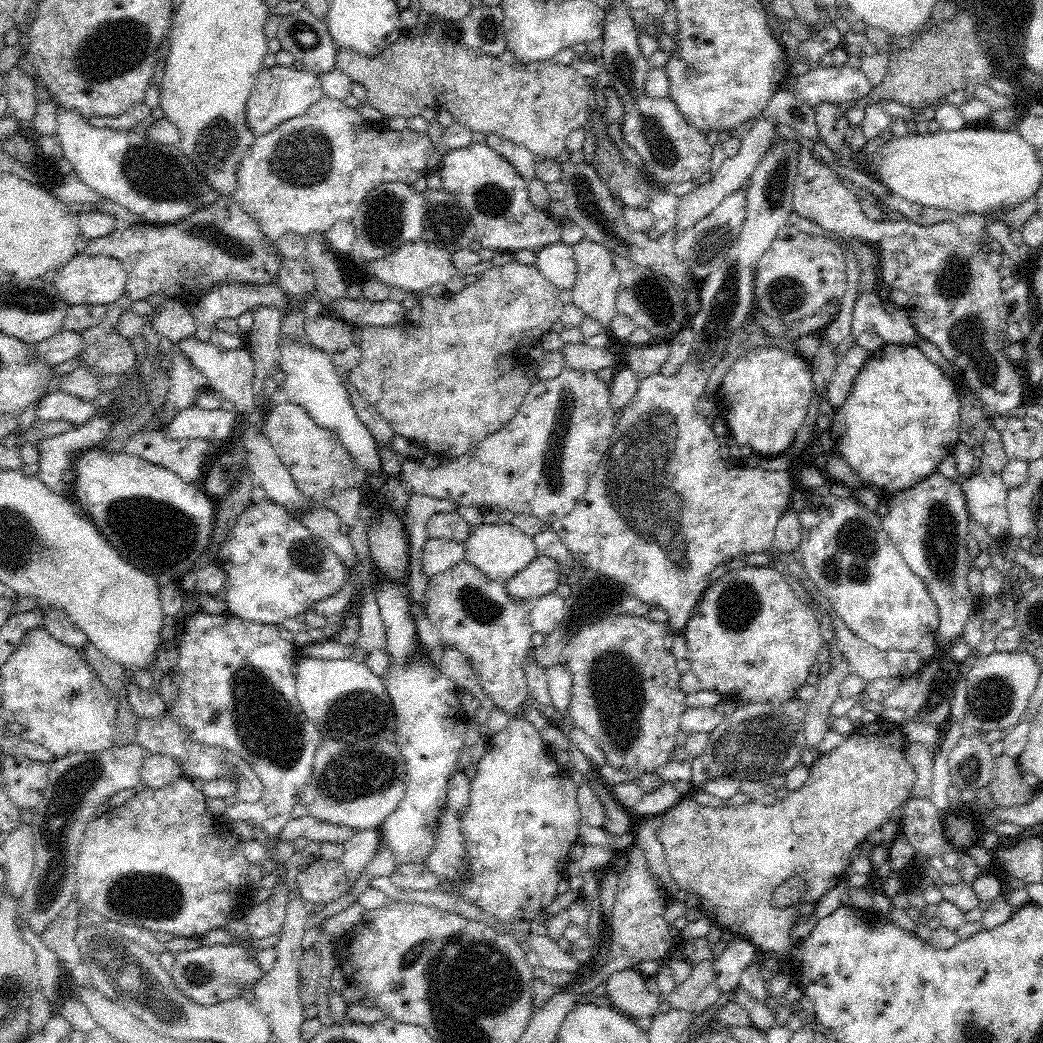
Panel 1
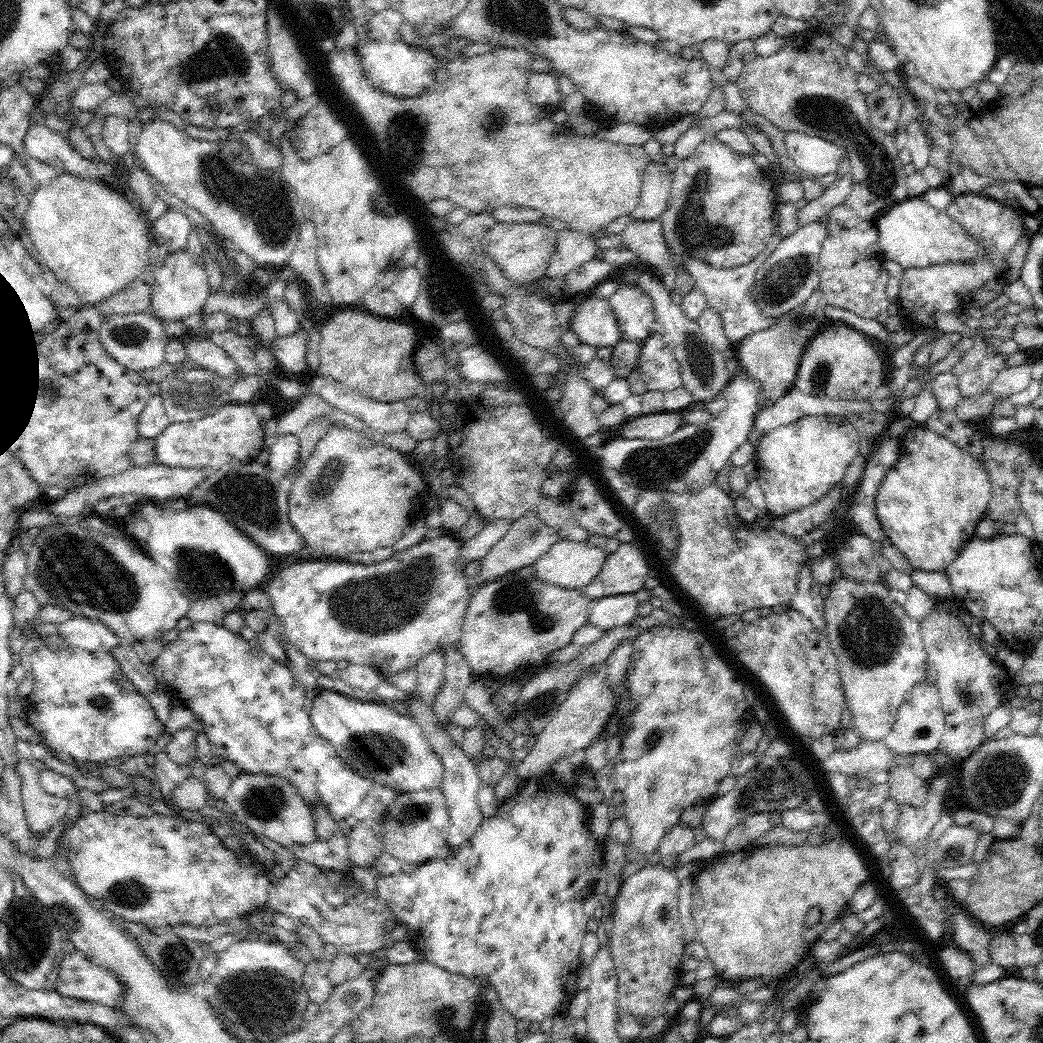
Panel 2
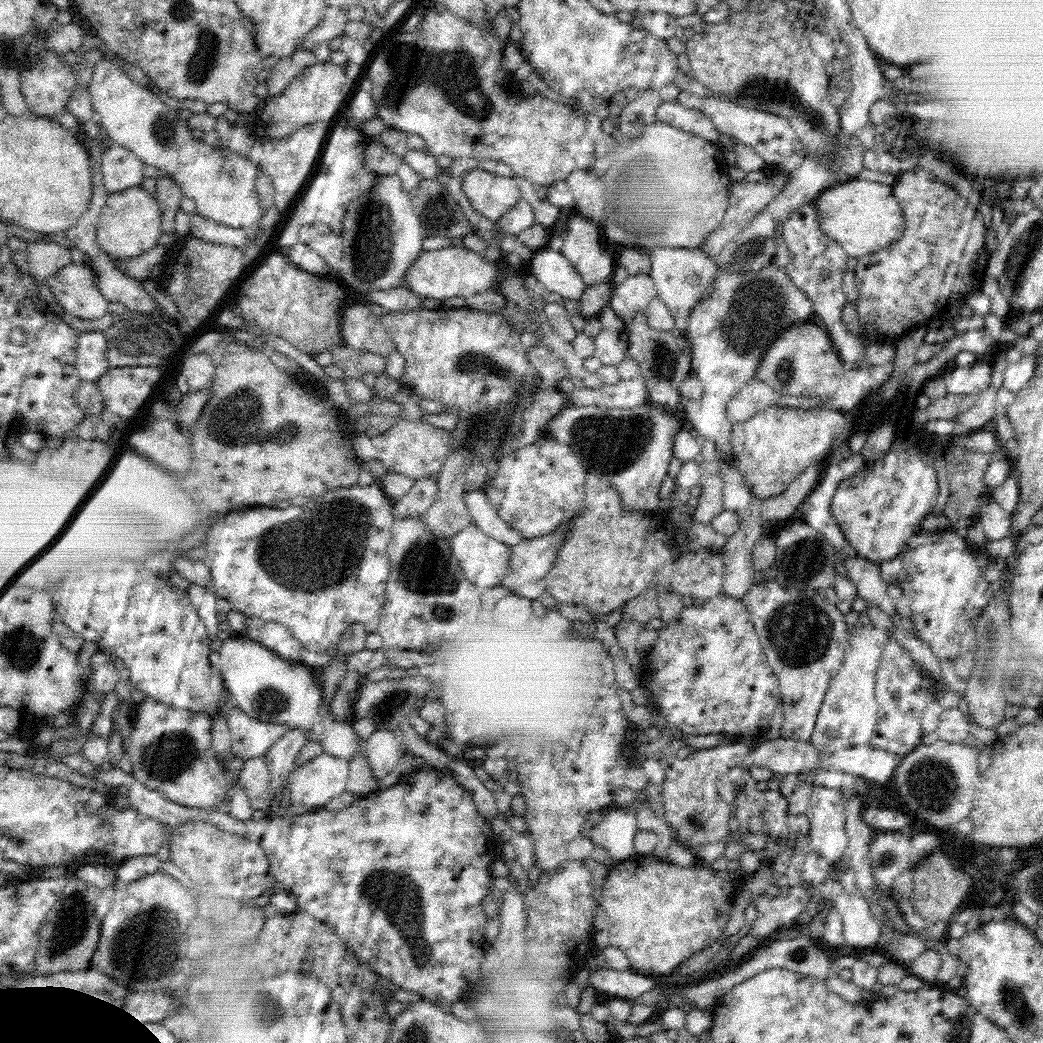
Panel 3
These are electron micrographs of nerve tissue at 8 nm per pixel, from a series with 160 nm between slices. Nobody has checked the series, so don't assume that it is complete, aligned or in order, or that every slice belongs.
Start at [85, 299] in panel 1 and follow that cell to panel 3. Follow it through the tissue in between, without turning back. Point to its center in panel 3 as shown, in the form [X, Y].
[130, 224]

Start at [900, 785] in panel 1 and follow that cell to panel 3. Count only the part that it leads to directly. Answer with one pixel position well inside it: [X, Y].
[659, 914]

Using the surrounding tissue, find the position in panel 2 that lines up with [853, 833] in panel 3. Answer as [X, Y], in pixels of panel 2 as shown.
[922, 839]

